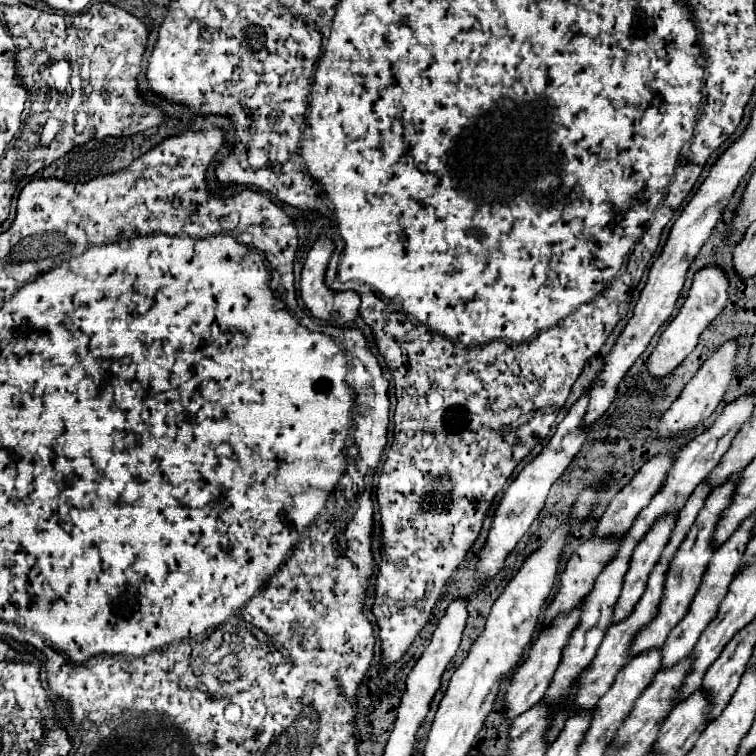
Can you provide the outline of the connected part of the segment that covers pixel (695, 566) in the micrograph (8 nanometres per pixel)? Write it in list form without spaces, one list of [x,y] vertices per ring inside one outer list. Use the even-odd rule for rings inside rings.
[[[734,476],[730,482],[714,488],[712,494],[706,498],[702,512],[698,512],[698,520],[694,522],[694,528],[686,534],[686,540],[682,542],[682,546],[678,548],[678,552],[670,560],[670,566],[666,572],[662,604],[658,604],[658,616],[650,624],[646,624],[646,628],[642,628],[642,632],[638,632],[638,636],[634,636],[634,648],[630,648],[634,652],[634,656],[638,656],[640,652],[648,652],[650,648],[660,648],[664,644],[666,636],[670,634],[670,630],[678,624],[678,620],[682,620],[682,616],[686,616],[692,598],[698,592],[698,586],[700,586],[702,574],[708,566],[708,560],[714,554],[714,546],[710,544],[712,536],[714,536],[714,528],[722,516],[722,510],[730,504],[730,496],[732,496],[736,482],[738,482],[738,476]]]

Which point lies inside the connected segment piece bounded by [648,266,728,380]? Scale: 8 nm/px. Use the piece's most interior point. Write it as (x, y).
(707, 297)

